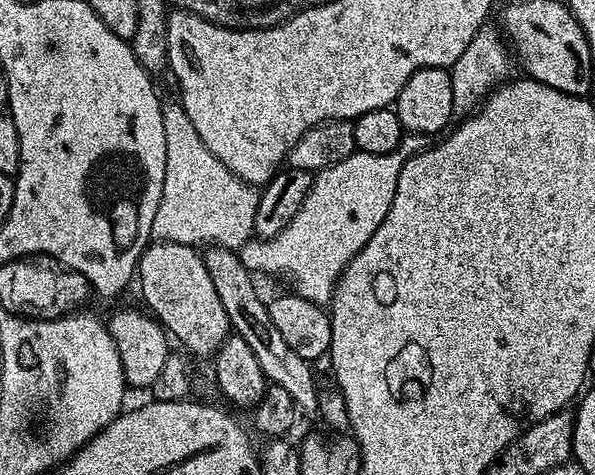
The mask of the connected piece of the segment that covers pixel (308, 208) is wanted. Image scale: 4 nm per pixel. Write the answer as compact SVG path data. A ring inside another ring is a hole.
M407 132L393 152L356 152L341 160L341 164L333 164L318 171L314 175L309 196L305 196L305 204L301 204L297 216L293 216L293 220L289 220L289 224L277 236L266 240L252 240L239 247L239 259L243 261L245 268L252 272L264 270L267 274L280 274L281 277L288 278L295 285L292 286L294 293L326 307L332 301L343 277L343 271L347 269L353 256L357 256L357 252L361 252L361 248L369 244L373 232L377 232L381 220L385 220L393 204L393 196L397 192L397 176L401 176L401 168L409 158L427 149L428 145L428 135Z

